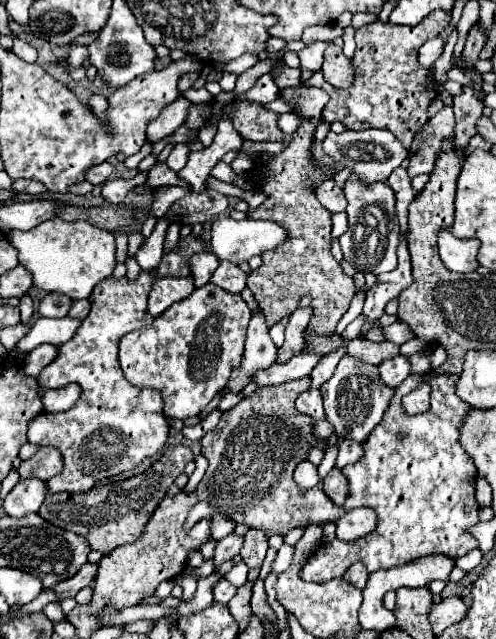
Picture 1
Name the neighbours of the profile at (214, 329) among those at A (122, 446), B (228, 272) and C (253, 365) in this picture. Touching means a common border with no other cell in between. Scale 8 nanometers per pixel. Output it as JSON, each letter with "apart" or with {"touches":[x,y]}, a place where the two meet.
{"A":{"touches":[135,384]},"B":{"touches":[223,288]},"C":{"touches":[233,368]}}

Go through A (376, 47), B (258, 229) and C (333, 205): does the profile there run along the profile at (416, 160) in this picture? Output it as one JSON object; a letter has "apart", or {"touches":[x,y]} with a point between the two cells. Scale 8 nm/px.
{"A":{"touches":[417,132]},"B":"apart","C":"apart"}

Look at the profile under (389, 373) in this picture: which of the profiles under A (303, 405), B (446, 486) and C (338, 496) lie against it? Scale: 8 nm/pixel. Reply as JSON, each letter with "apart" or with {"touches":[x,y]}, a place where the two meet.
{"A":"apart","B":{"touches":[403,380]},"C":"apart"}

